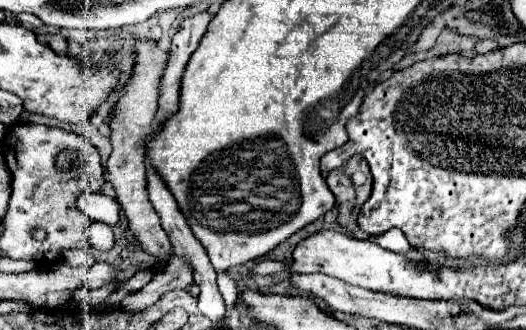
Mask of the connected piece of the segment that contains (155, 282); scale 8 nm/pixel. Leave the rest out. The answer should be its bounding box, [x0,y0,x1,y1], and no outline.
[121,256,193,312]

